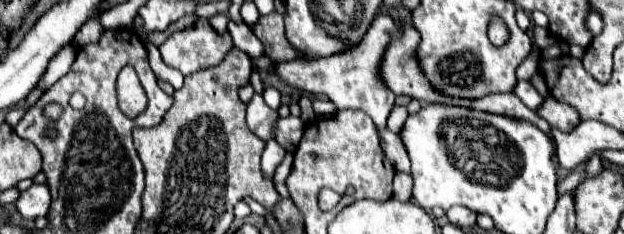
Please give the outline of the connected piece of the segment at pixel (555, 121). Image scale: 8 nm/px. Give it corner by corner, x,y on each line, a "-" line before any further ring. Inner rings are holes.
546,97
544,105
538,109
538,115
542,115
542,119
546,119
552,127
558,127
560,131
572,131
578,123
578,111
566,103
554,103
554,99

